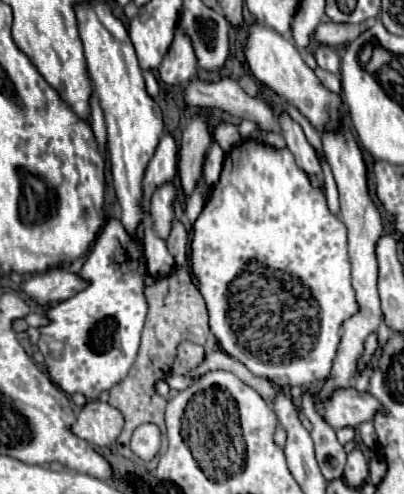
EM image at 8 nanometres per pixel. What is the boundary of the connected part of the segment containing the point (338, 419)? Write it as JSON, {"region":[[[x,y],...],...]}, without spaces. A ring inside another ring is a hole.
{"region":[[[356,388],[336,390],[328,402],[320,402],[318,398],[316,408],[332,428],[356,428],[362,422],[372,422],[378,412],[384,412],[382,404],[372,394],[358,392]]]}

